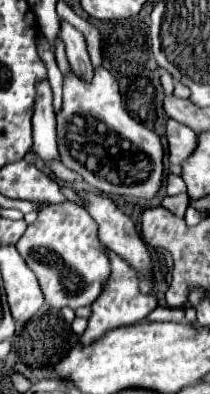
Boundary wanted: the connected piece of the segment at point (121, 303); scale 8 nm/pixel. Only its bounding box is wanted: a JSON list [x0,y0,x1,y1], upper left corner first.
[80,251,158,345]

